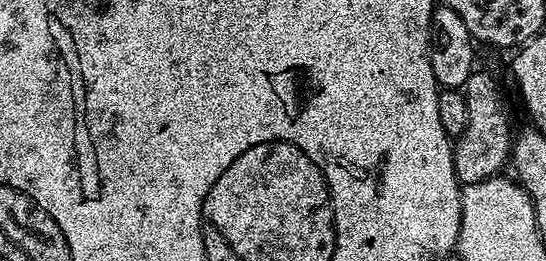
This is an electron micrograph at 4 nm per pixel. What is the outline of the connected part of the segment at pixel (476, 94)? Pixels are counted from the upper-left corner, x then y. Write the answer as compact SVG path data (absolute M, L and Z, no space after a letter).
M473 71L461 90L465 107L469 109L469 123L463 134L454 142L455 174L460 186L481 183L500 172L502 165L508 164L511 156L513 128L503 106L503 97L495 86L495 81L487 73Z

